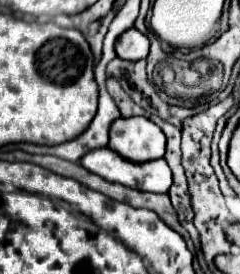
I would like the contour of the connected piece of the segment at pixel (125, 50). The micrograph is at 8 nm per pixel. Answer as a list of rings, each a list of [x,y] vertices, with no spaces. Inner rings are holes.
[[[131,27],[119,35],[115,43],[115,51],[121,59],[127,59],[127,61],[145,59],[149,55],[149,39],[141,31]]]

